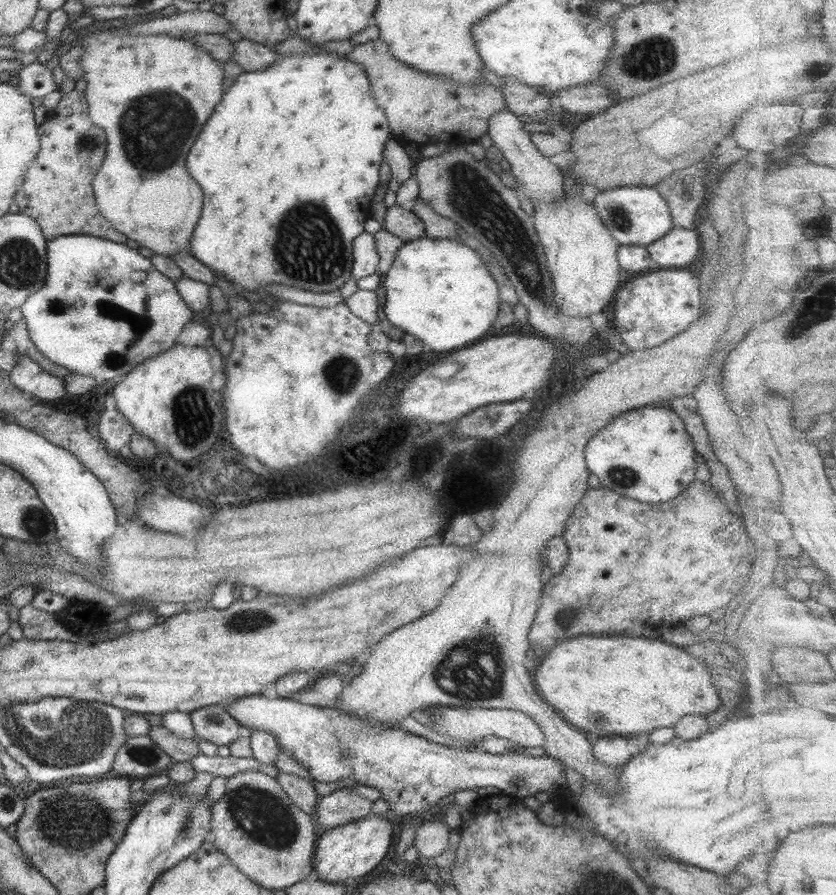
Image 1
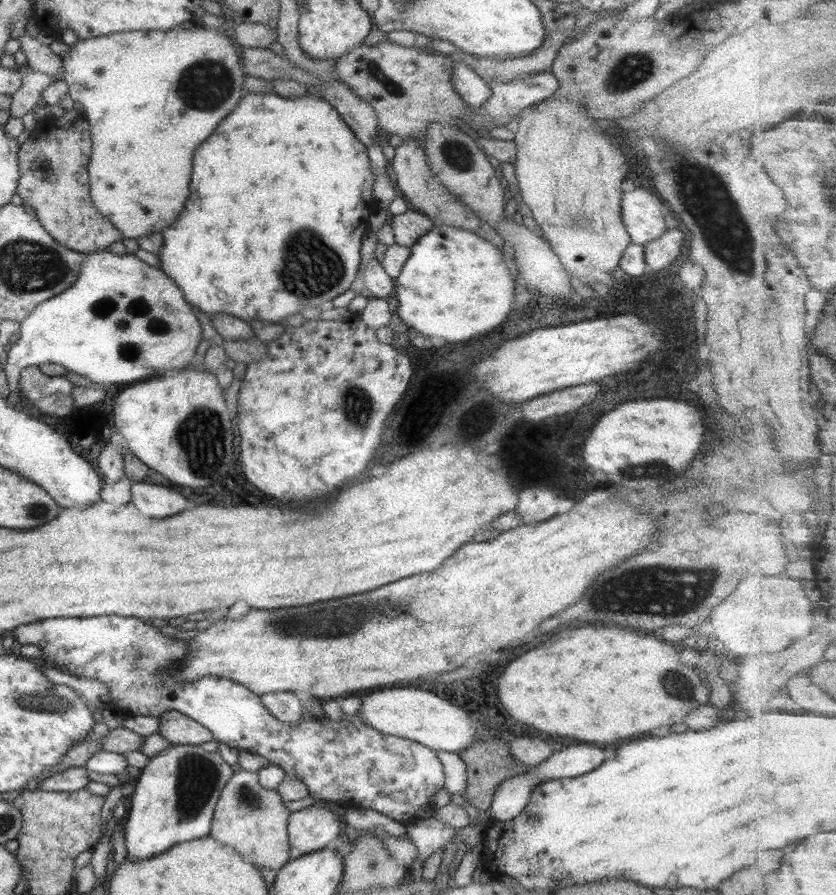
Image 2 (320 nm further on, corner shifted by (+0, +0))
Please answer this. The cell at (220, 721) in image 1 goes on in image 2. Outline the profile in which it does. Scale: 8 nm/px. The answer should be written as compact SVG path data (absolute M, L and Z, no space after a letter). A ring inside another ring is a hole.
M168 710L159 718L157 735L173 745L199 745L201 742L213 740L213 735L197 722L187 718L180 712Z

